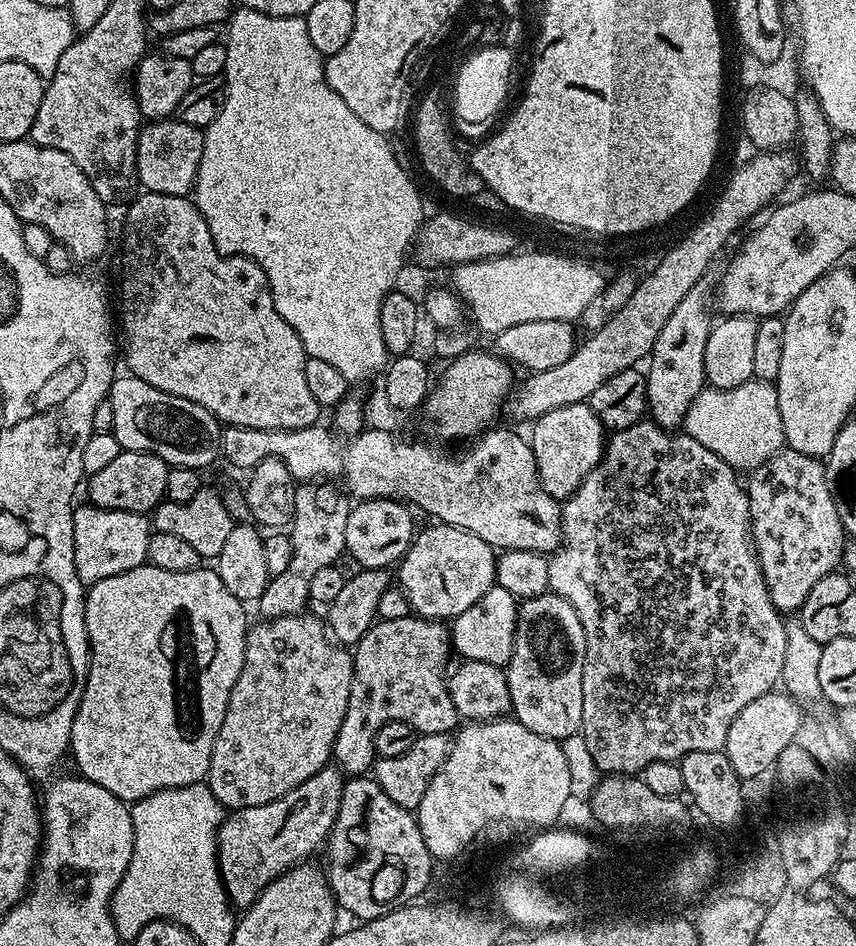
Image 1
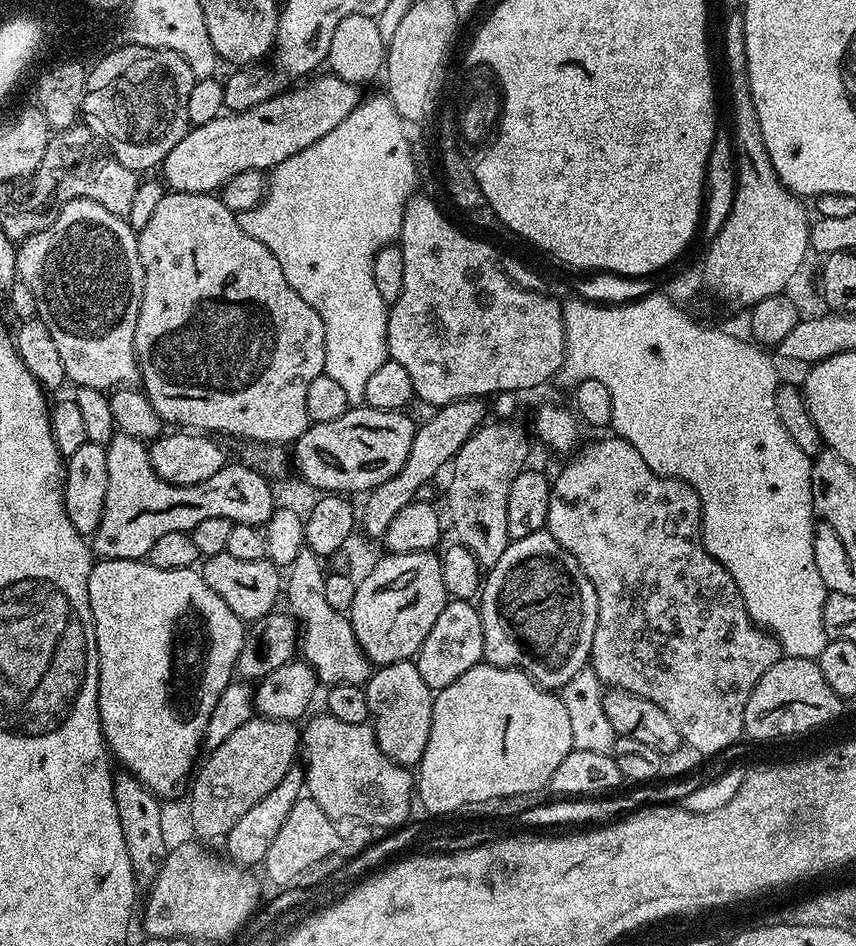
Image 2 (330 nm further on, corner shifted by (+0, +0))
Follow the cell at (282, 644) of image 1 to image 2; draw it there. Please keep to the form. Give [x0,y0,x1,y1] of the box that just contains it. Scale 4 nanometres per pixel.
[187,718,302,842]

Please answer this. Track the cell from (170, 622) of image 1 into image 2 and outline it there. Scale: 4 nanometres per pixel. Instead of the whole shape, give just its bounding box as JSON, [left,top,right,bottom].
[88,559,246,802]

